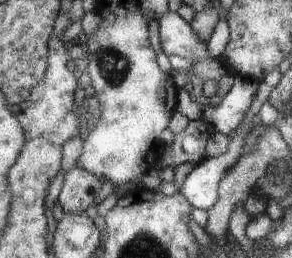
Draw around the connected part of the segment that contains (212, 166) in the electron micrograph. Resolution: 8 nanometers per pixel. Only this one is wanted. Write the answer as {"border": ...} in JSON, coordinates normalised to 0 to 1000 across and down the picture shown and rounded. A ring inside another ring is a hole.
{"border":[[[760,597],[743,612],[712,609],[664,647],[610,736],[630,748],[630,764],[661,802],[719,818],[753,771],[750,717],[781,667],[777,647],[774,601]]]}

